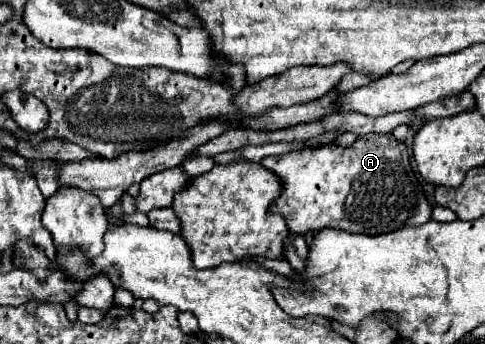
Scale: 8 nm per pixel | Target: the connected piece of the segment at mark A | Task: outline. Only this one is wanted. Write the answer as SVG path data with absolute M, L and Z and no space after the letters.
M365 135L351 147L325 145L279 157L265 157L261 165L283 181L283 193L271 203L271 211L283 215L291 233L319 231L323 227L349 233L389 233L431 219L431 205L413 175L405 143L389 135Z

